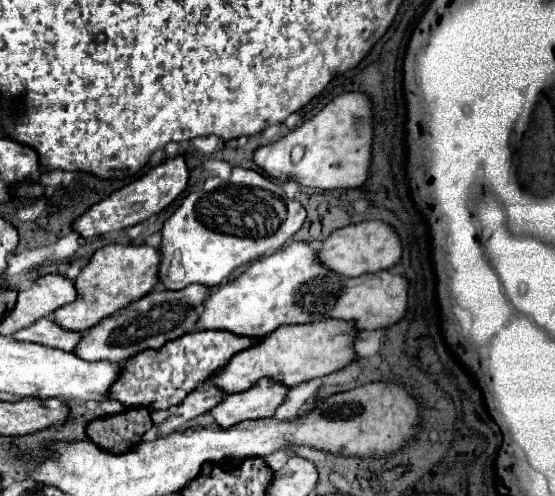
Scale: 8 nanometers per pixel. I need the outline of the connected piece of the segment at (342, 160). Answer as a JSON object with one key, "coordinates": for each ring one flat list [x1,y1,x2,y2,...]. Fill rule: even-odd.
{"coordinates":[[346,92,334,98,322,112,282,140,262,146,254,152,254,162,272,178,294,180,302,186,318,190,358,188,370,178,374,146,374,102,364,92],[294,146,304,148,298,164,292,164,290,152]]}

